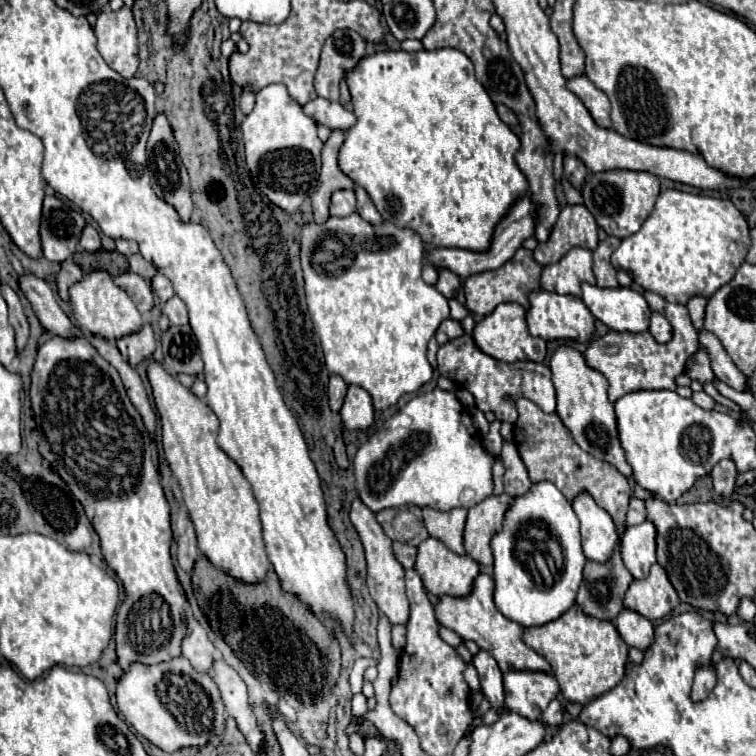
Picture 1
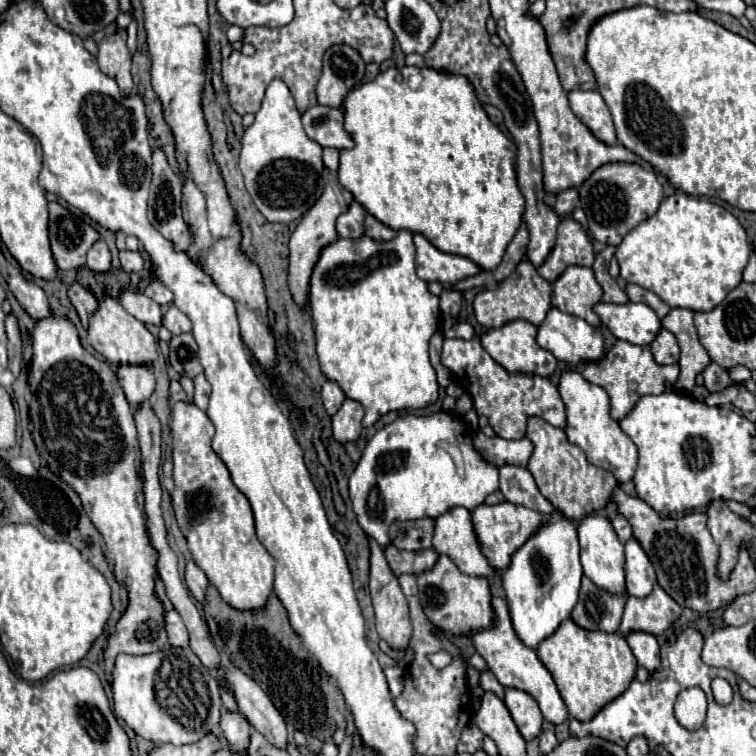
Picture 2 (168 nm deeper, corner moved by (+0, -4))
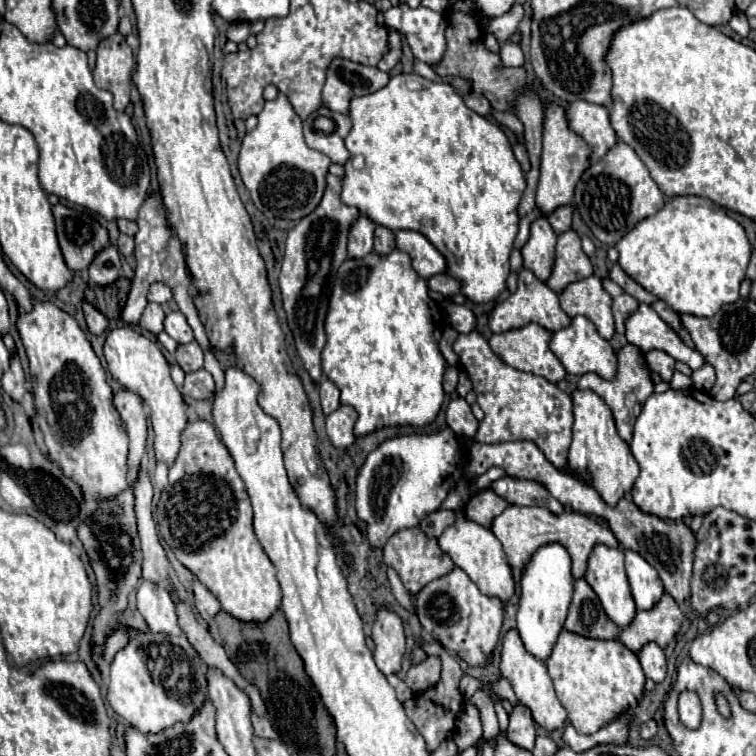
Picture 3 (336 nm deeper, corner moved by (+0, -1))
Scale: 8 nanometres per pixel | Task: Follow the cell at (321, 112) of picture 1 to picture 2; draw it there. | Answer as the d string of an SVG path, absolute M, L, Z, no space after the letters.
M321 104L311 106L303 114L303 128L307 136L321 146L333 146L337 150L353 146L353 136L345 130L343 112L339 108L325 108Z

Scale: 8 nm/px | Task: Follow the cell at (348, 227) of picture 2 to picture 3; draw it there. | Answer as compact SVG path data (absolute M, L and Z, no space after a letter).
M361 215L357 223L351 227L349 259L363 259L373 251L373 231L375 231L375 223Z

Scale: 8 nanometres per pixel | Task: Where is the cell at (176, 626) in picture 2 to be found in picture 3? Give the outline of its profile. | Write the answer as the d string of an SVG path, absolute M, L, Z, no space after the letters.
M143 579L137 587L137 609L147 621L149 629L165 635L181 635L175 619L175 603L167 589Z

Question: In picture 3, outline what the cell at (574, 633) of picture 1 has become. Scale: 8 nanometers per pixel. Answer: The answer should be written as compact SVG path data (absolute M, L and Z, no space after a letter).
M563 629L551 657L547 659L547 669L553 679L557 699L565 707L571 725L585 735L595 733L625 715L645 693L645 675L637 655L615 639L587 639Z

